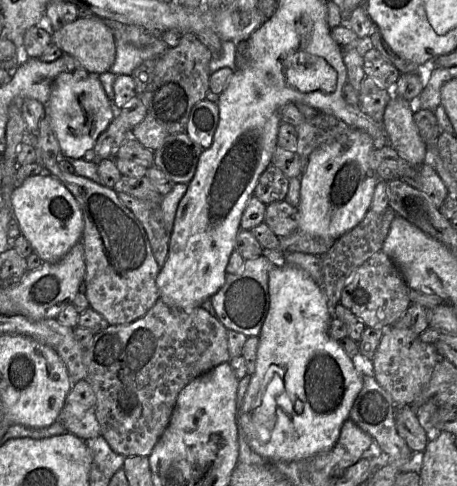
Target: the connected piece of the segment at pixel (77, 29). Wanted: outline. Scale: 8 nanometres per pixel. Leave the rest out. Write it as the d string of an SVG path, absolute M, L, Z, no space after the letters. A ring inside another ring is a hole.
M99 16L77 18L54 31L51 43L75 57L89 73L108 72L115 60L113 32Z

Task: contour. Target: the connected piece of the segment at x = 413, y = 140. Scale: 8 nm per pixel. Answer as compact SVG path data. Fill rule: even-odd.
M391 93L391 100L384 113L384 127L389 145L411 166L424 164L427 145L421 138L414 123L410 101Z

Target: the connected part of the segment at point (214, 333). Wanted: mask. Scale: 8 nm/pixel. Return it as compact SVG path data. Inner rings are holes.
M160 298L141 318L129 323L109 325L96 333L85 349L83 361L87 380L96 395L95 414L101 436L118 454L148 457L169 424L179 392L194 378L215 366L229 362L227 329L201 306L191 312L173 310Z

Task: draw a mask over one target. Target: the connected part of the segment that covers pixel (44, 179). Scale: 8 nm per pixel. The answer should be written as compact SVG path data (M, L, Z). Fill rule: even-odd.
M46 170L20 183L13 191L11 200L21 234L43 262L58 262L76 243L82 241L84 222L79 203L64 184Z

